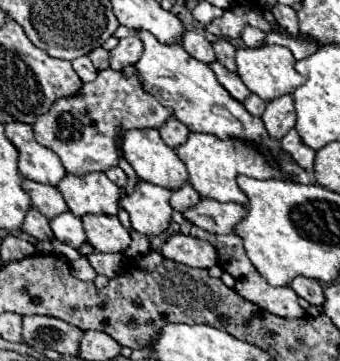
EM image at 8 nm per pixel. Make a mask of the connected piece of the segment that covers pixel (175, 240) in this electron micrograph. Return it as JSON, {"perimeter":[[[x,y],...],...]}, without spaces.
{"perimeter":[[[185,234],[171,236],[165,242],[161,254],[169,260],[175,260],[193,268],[211,268],[217,264],[217,252],[207,240],[197,240]]]}

